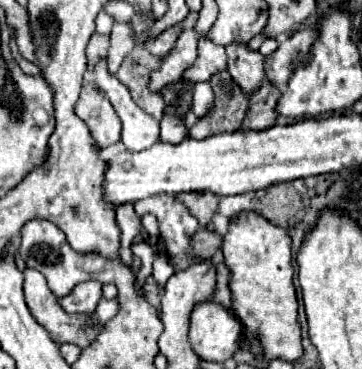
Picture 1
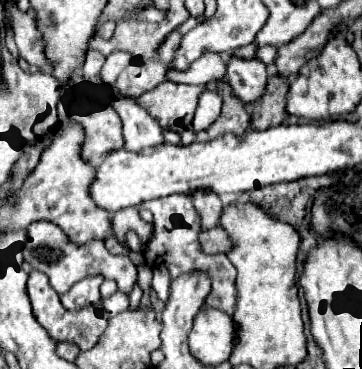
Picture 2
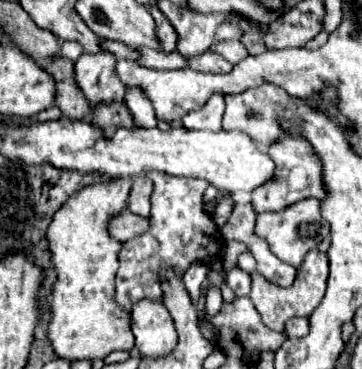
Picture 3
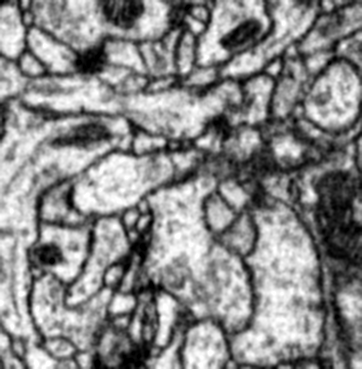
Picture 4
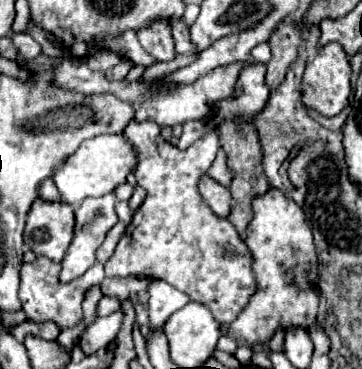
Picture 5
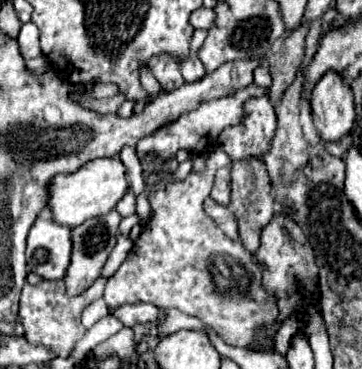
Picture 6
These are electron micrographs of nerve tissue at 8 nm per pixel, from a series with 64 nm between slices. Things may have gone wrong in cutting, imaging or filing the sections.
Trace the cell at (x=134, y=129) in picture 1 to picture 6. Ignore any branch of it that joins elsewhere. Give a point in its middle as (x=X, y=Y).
(x=183, y=261)

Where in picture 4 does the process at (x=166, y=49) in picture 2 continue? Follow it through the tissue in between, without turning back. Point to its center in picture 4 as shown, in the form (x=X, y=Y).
(x=186, y=49)

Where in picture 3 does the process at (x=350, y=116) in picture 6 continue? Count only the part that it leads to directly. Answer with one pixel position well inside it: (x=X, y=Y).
(x=15, y=86)

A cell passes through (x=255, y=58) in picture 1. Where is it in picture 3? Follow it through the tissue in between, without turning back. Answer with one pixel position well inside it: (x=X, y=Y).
(x=95, y=73)

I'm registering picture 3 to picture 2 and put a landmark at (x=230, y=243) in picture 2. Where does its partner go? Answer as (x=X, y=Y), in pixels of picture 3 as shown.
(x=125, y=230)

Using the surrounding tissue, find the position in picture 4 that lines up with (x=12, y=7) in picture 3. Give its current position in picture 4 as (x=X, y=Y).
(x=330, y=14)

